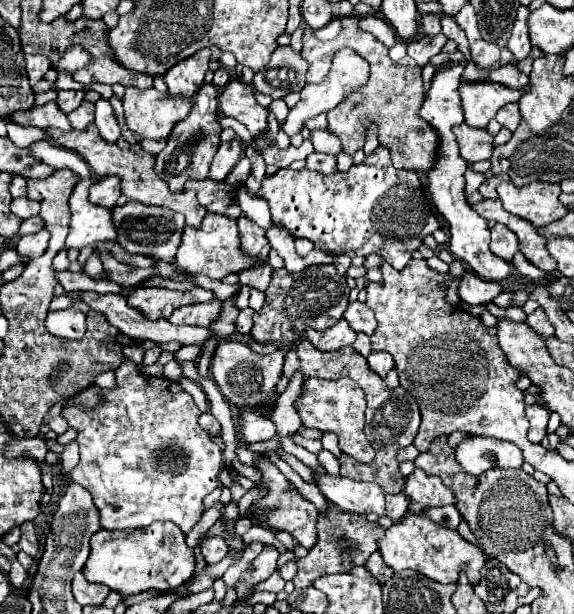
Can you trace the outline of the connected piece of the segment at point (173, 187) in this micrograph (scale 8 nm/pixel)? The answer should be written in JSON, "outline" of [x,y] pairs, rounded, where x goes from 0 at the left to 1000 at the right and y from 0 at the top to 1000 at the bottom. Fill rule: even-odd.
{"outline":[[[354,135],[354,140],[343,147],[343,153],[336,153],[336,176],[329,189],[301,205],[291,238],[270,254],[270,280],[280,293],[294,300],[298,313],[315,313],[319,300],[329,290],[336,293],[364,290],[364,274],[385,231],[385,208],[378,199],[369,199],[378,197],[380,191],[380,155],[380,145],[371,135]],[[350,148],[364,148],[364,151]]]}

